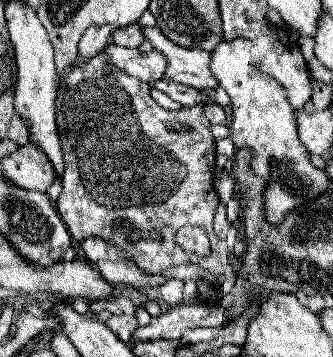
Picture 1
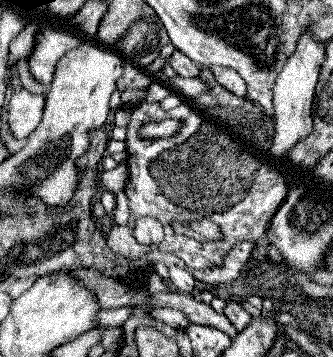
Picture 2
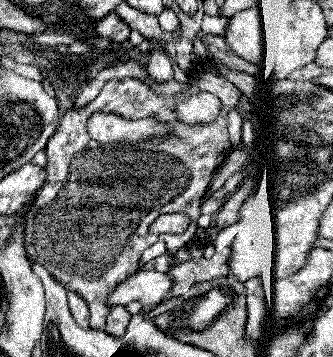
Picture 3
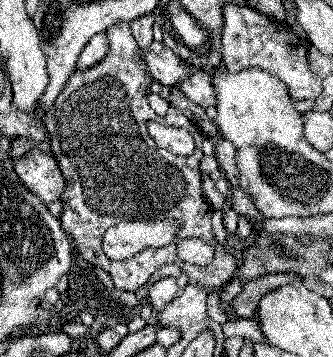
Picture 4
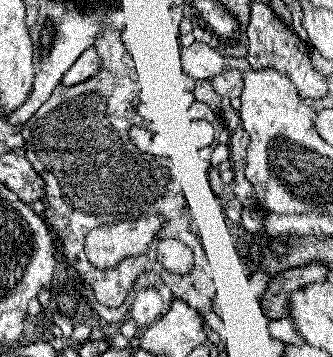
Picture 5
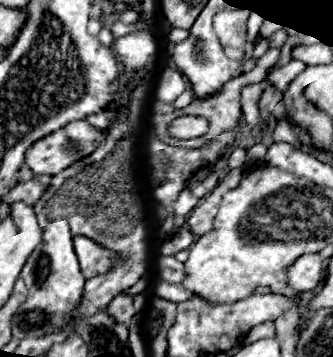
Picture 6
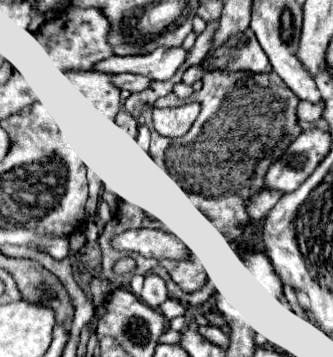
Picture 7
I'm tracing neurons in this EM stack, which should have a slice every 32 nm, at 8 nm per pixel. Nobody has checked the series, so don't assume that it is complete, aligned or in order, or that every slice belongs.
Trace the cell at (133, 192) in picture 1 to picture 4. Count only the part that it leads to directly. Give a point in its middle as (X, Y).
(113, 173)

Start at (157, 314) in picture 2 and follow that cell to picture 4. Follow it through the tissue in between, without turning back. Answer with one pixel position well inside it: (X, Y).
(168, 337)

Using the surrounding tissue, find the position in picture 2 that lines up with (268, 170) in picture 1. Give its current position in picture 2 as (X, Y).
(69, 150)

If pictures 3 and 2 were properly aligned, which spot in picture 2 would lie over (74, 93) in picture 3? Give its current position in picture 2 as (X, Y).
(251, 259)

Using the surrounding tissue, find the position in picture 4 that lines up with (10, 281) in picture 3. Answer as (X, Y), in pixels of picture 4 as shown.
(18, 86)

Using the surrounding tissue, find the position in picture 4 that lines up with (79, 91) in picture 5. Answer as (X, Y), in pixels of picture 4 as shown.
(96, 76)

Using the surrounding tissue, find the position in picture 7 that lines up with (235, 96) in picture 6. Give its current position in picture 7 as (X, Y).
(98, 303)

